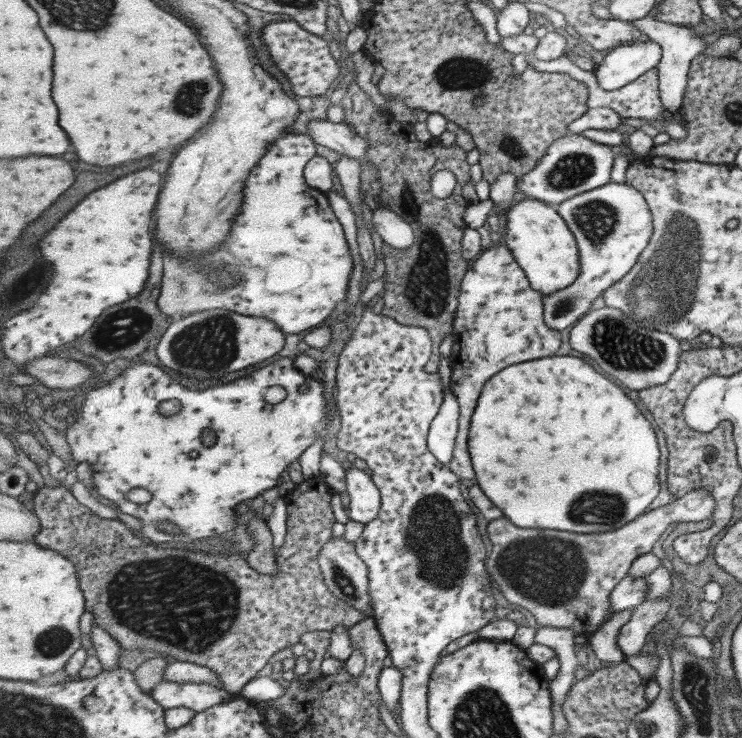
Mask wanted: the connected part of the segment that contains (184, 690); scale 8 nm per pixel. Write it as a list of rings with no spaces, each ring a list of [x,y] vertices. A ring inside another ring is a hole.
[[[167,680],[155,687],[150,694],[166,709],[183,706],[192,708],[197,713],[213,708],[239,695],[209,683],[179,683]]]

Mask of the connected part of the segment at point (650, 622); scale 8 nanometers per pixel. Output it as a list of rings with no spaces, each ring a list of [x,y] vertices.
[[[653,599],[653,602],[641,604],[633,610],[633,618],[619,632],[617,644],[626,656],[641,656],[649,648],[648,636],[654,630],[653,626],[667,616],[671,610],[669,604]]]

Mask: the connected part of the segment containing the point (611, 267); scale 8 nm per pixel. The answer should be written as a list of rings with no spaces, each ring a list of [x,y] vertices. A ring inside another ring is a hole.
[[[614,180],[610,183],[579,194],[555,207],[578,239],[583,266],[573,285],[551,293],[550,296],[544,295],[545,319],[547,326],[552,329],[565,330],[579,322],[605,290],[609,290],[631,272],[653,238],[653,214],[646,197],[629,184]]]

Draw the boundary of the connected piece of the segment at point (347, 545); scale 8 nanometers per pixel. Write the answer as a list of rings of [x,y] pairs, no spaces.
[[[333,537],[324,546],[318,556],[319,566],[322,566],[326,585],[337,598],[355,606],[359,612],[365,614],[365,618],[374,616],[374,600],[370,595],[370,570],[367,563],[358,555],[356,543],[348,541],[347,537]]]

